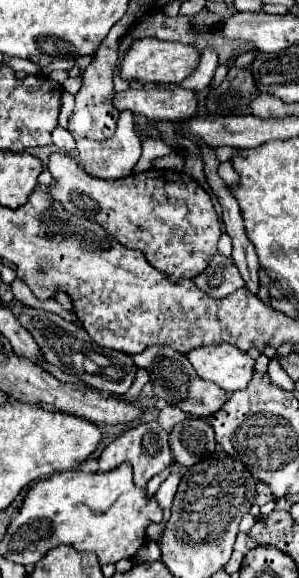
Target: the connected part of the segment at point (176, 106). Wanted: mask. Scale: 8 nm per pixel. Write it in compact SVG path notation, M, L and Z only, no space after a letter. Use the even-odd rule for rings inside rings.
M130 89L114 97L114 107L146 115L150 121L186 121L198 111L198 97L186 89Z

